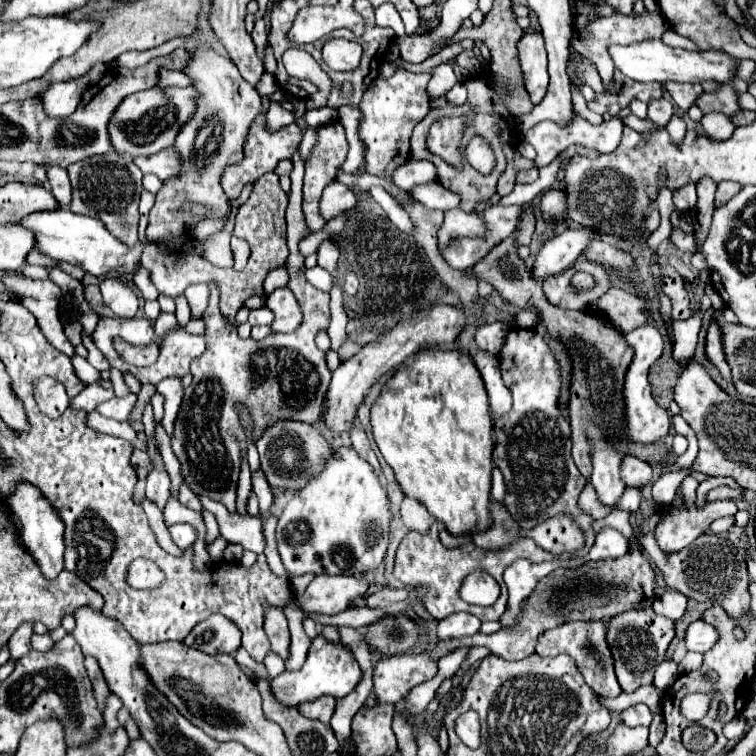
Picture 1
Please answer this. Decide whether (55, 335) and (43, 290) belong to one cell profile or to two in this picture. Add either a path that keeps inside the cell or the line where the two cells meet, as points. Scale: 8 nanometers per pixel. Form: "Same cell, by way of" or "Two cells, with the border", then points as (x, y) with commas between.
Same cell, by way of (44, 313)

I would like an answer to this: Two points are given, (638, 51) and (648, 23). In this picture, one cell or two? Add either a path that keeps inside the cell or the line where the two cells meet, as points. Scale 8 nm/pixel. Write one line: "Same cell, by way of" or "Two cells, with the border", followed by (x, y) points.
Two cells, with the border (616, 70), (613, 68), (612, 60), (608, 57), (608, 45), (627, 45), (632, 44), (633, 42), (644, 42), (647, 40), (661, 39)

